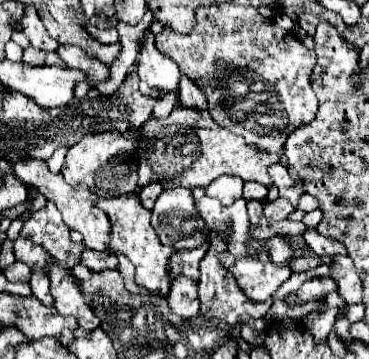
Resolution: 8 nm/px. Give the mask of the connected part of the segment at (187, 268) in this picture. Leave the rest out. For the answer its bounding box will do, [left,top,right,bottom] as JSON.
[170,242,206,278]

